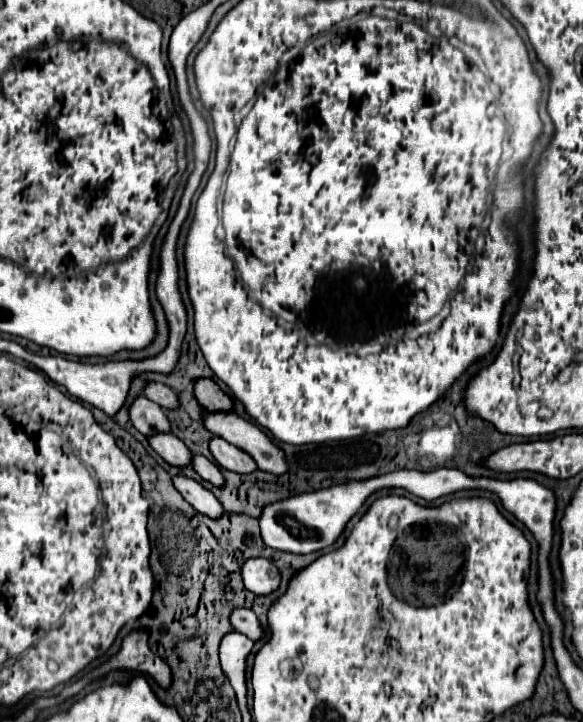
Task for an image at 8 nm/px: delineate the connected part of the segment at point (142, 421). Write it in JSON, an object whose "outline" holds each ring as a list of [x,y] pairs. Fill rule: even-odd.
{"outline":[[[144,396],[136,398],[130,406],[130,420],[134,428],[140,430],[144,436],[170,432],[170,420],[164,414],[164,410]]]}

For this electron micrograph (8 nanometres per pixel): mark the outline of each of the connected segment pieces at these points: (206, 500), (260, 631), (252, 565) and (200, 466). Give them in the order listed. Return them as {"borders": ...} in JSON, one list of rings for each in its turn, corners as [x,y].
{"borders":[[[[174,476],[174,486],[176,490],[184,496],[184,500],[188,500],[188,504],[194,506],[194,510],[198,510],[200,514],[216,520],[224,514],[222,504],[216,500],[216,496],[206,490],[202,484],[186,478],[186,476]]],[[[236,610],[236,612],[232,612],[232,626],[238,630],[238,632],[242,632],[244,636],[248,636],[250,640],[254,640],[254,642],[258,642],[258,640],[262,640],[264,636],[266,636],[266,632],[264,632],[264,628],[262,628],[262,624],[258,622],[258,618],[256,618],[256,614],[252,612],[252,610]]],[[[252,558],[242,568],[244,584],[250,592],[258,596],[268,596],[270,592],[276,592],[280,586],[280,570],[268,562],[266,558]]],[[[194,456],[192,466],[194,466],[194,470],[196,470],[206,482],[210,482],[212,486],[218,486],[218,488],[224,486],[224,476],[222,476],[220,468],[218,468],[216,464],[212,464],[208,458],[204,458],[204,456]]]]}

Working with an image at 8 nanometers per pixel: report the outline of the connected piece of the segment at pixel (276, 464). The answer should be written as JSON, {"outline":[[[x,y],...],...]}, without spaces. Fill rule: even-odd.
{"outline":[[[206,412],[204,424],[216,436],[248,452],[256,460],[260,470],[270,472],[274,476],[282,476],[288,472],[286,454],[256,424],[236,416],[234,412]]]}

